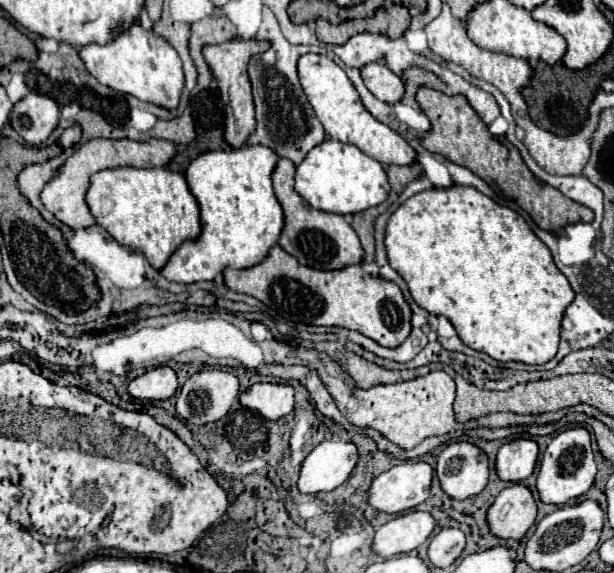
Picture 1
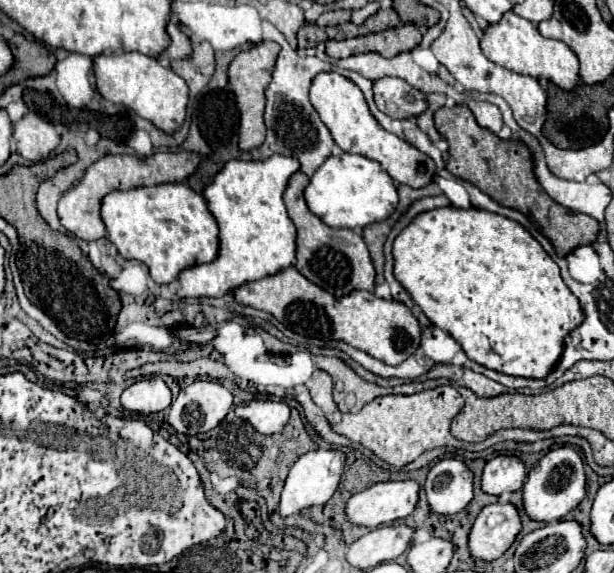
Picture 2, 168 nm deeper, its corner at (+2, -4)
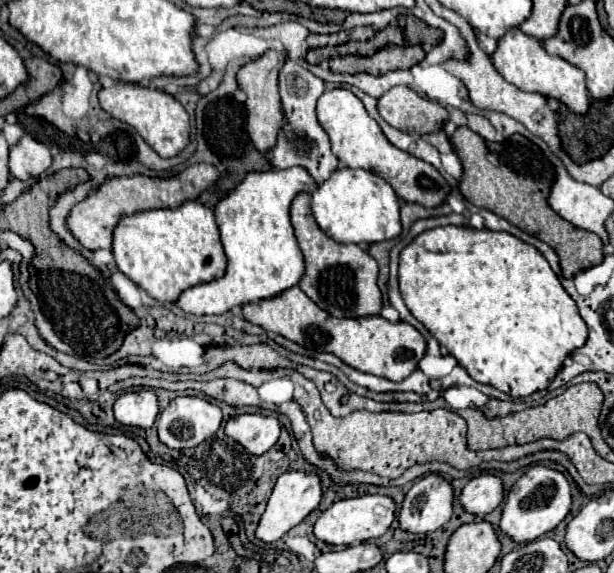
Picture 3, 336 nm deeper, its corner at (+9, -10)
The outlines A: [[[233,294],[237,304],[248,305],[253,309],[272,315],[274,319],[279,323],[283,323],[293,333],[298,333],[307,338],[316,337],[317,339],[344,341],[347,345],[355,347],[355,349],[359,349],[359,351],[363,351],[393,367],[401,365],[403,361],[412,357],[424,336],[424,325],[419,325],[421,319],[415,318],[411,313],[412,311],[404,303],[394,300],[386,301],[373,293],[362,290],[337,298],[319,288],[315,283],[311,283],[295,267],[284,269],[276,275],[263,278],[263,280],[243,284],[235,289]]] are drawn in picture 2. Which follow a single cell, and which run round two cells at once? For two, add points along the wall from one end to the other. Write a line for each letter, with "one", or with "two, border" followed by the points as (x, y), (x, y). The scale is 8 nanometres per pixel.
A: one

